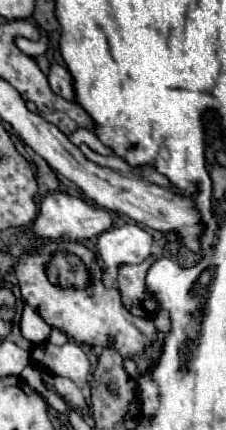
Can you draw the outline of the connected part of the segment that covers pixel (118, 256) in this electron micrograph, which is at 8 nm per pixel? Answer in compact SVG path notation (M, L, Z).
M126 223L104 231L98 237L98 257L104 269L102 281L106 287L116 287L116 271L122 263L142 263L150 257L152 235L138 227L136 223Z

